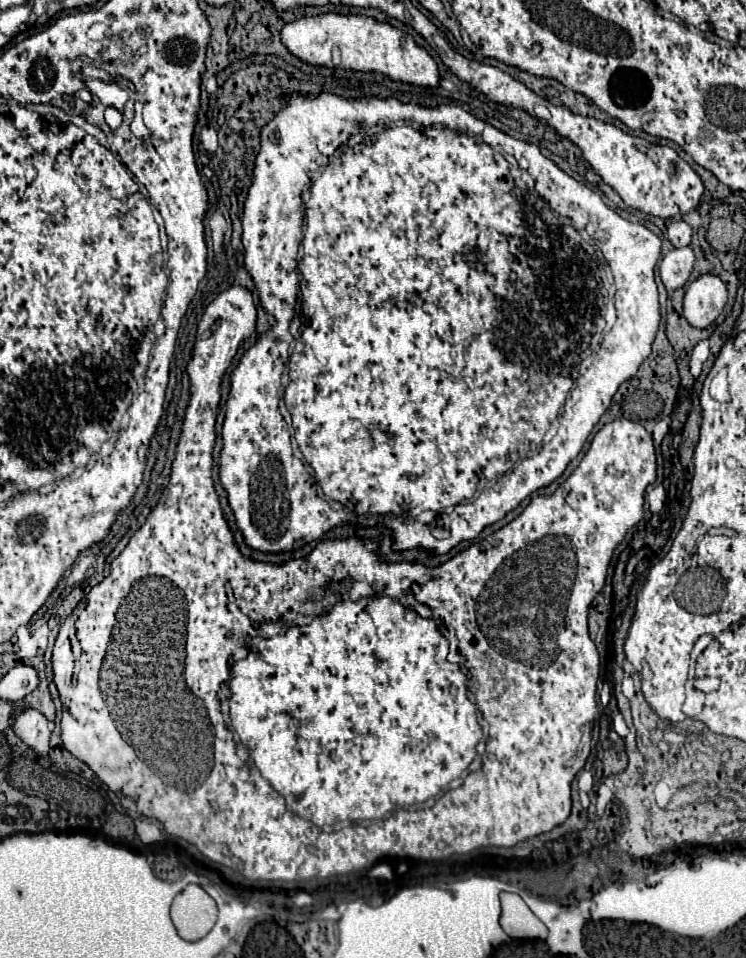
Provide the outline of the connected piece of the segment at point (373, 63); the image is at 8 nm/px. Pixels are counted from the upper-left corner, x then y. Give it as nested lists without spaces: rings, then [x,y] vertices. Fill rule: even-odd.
[[[326,13],[318,17],[304,17],[294,23],[284,25],[282,43],[286,49],[308,65],[332,67],[332,49],[338,47],[342,55],[342,69],[364,71],[364,73],[382,73],[392,81],[416,85],[416,87],[438,87],[440,75],[436,61],[414,43],[414,39],[400,29],[378,23],[370,17],[360,15],[338,15]]]

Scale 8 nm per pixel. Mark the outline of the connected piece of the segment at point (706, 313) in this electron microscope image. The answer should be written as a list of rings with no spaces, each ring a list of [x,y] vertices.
[[[702,275],[692,281],[684,295],[684,317],[696,329],[710,327],[726,305],[726,285],[716,275]]]

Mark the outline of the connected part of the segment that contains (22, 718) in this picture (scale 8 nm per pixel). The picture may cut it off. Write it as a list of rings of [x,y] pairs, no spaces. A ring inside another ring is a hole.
[[[24,709],[16,713],[10,720],[10,725],[16,733],[18,739],[22,739],[28,747],[36,751],[36,755],[44,757],[50,751],[50,733],[52,733],[52,723],[44,719],[41,712],[34,712],[34,709]]]

